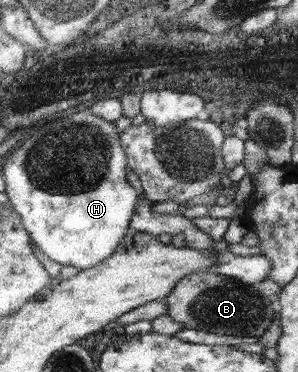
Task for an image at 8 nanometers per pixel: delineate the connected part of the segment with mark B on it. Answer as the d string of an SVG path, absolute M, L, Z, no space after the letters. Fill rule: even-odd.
M200 270L184 276L168 301L168 313L172 320L188 329L198 329L218 334L236 336L261 336L266 333L280 310L277 297L262 298L257 285L246 286L237 277L220 275L216 271Z

